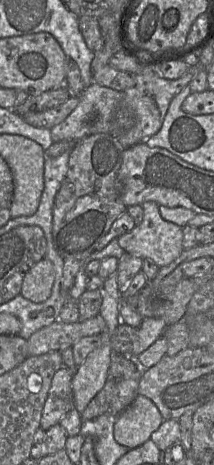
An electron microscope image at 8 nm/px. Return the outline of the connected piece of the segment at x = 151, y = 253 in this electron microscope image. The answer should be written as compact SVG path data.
M155 202L140 205L144 211L141 224L118 238L118 244L124 252L150 261L159 268L176 260L184 250L183 227L165 221Z

